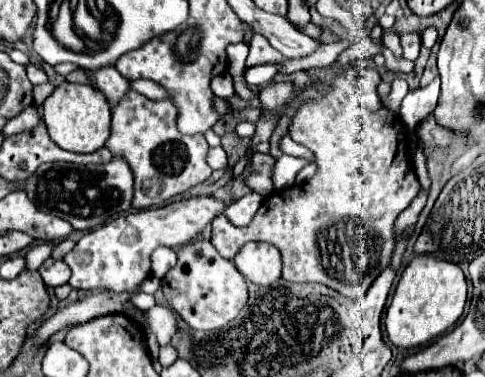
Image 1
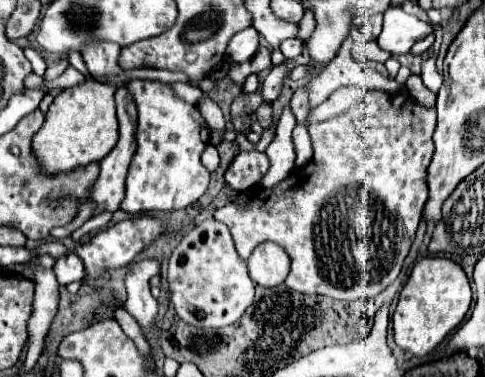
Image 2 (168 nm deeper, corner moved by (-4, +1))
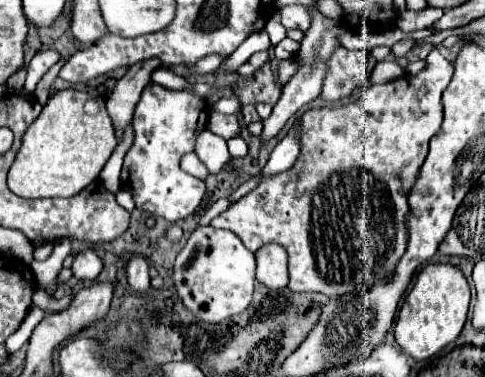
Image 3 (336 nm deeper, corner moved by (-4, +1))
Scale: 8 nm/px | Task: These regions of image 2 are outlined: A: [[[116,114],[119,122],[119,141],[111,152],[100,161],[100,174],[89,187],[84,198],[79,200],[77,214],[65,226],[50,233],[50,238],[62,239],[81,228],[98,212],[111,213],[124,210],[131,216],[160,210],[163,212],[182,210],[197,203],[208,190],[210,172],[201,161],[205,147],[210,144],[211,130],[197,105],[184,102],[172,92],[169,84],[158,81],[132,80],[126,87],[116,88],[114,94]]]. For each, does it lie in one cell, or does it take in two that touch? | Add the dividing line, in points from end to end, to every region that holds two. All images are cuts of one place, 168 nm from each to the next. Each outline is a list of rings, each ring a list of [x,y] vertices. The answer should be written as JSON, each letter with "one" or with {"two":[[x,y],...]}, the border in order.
{"A":{"two":[[126,86],[136,109],[137,122],[135,150],[125,176],[125,193],[120,209]]}}

